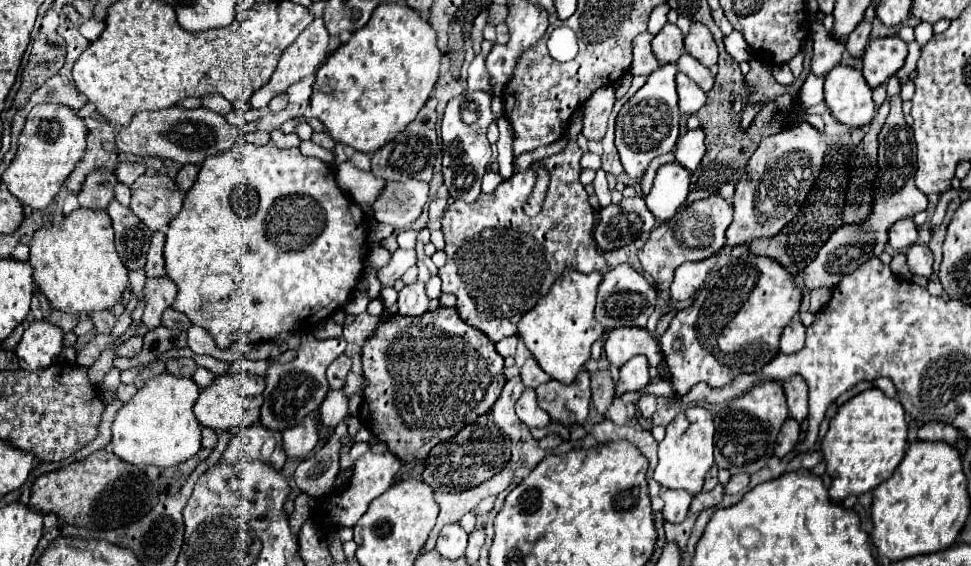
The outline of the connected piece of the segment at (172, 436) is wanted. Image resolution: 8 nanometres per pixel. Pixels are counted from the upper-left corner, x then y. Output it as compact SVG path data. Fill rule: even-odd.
M161 373L149 379L129 403L125 403L113 421L113 453L137 467L173 467L191 459L201 449L201 425L193 413L193 403L199 397L199 387L193 379L171 377Z

